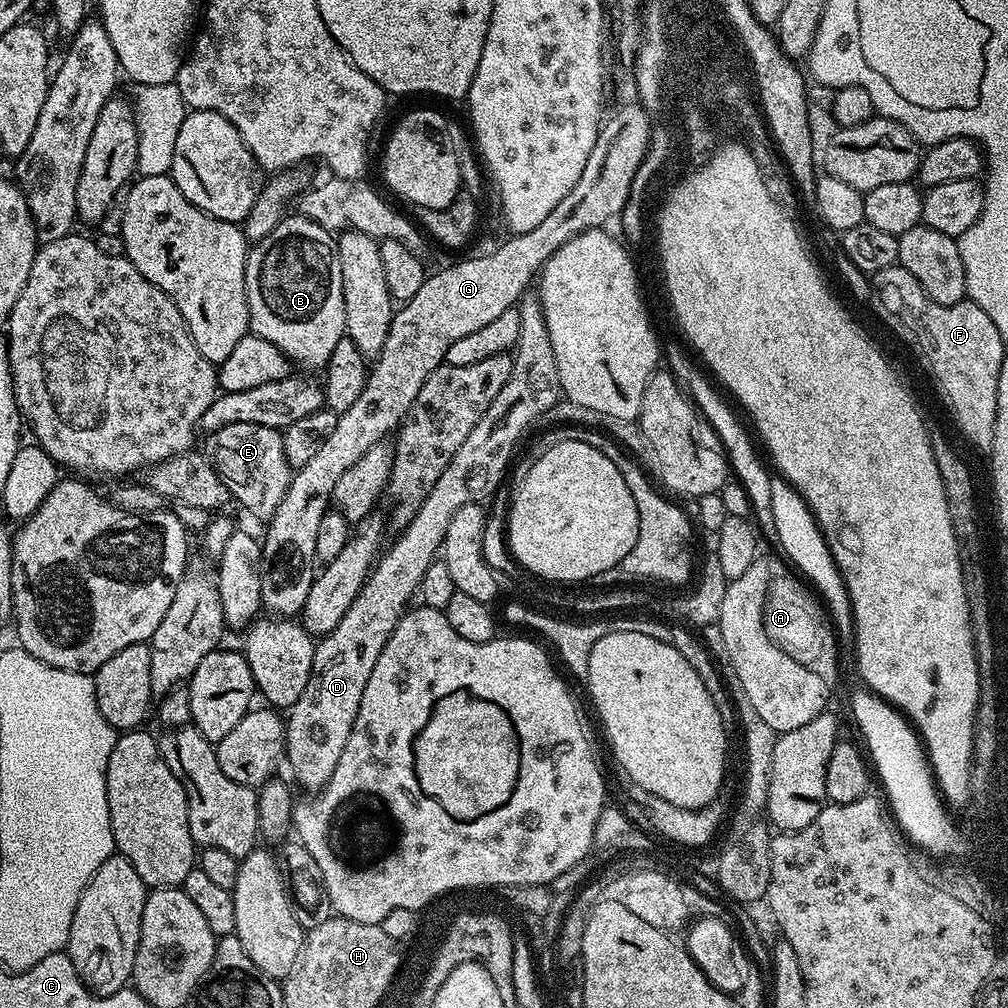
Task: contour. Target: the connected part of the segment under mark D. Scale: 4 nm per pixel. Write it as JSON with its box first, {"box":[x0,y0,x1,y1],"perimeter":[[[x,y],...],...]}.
{"box":[284,294,562,790],"perimeter":[[[532,294],[525,295],[518,311],[520,329],[511,353],[512,365],[506,386],[498,390],[498,398],[490,402],[486,414],[478,418],[478,426],[474,426],[466,442],[458,446],[458,454],[450,458],[446,470],[442,470],[438,482],[434,482],[420,503],[420,509],[403,525],[401,532],[404,533],[389,548],[387,545],[386,551],[377,559],[364,581],[364,589],[358,598],[354,598],[342,622],[319,637],[310,682],[306,682],[302,698],[287,709],[284,730],[286,764],[292,767],[297,782],[304,788],[323,790],[330,782],[330,774],[334,774],[342,750],[346,750],[346,738],[350,738],[350,730],[354,730],[362,690],[366,690],[366,682],[370,682],[374,662],[378,662],[378,654],[382,654],[390,634],[413,603],[422,574],[426,574],[426,566],[430,566],[443,549],[450,518],[454,518],[462,506],[483,505],[484,500],[499,490],[508,472],[512,451],[523,438],[524,431],[562,400],[558,362],[554,362],[554,346],[550,346],[550,334],[539,299]]]}

